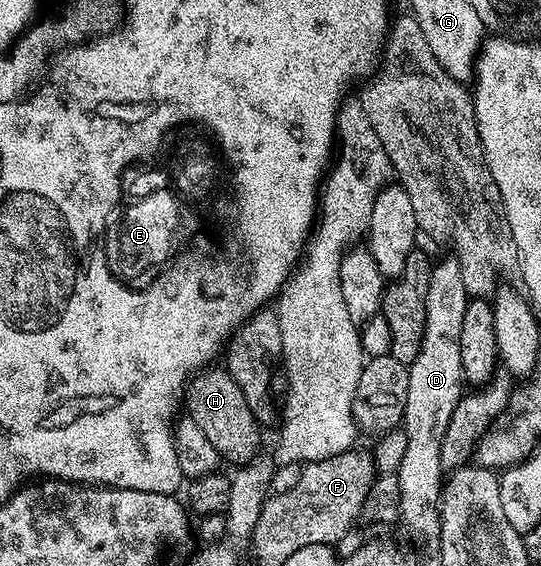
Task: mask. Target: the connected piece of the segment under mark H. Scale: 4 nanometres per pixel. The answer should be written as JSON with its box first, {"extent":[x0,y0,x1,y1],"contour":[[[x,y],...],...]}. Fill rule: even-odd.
{"extent":[183,367,263,464],"contour":[[[206,367],[190,379],[185,389],[183,408],[187,417],[204,431],[225,464],[249,464],[262,451],[263,428],[248,406],[238,383],[232,380],[231,374],[224,367],[217,367]]]}

